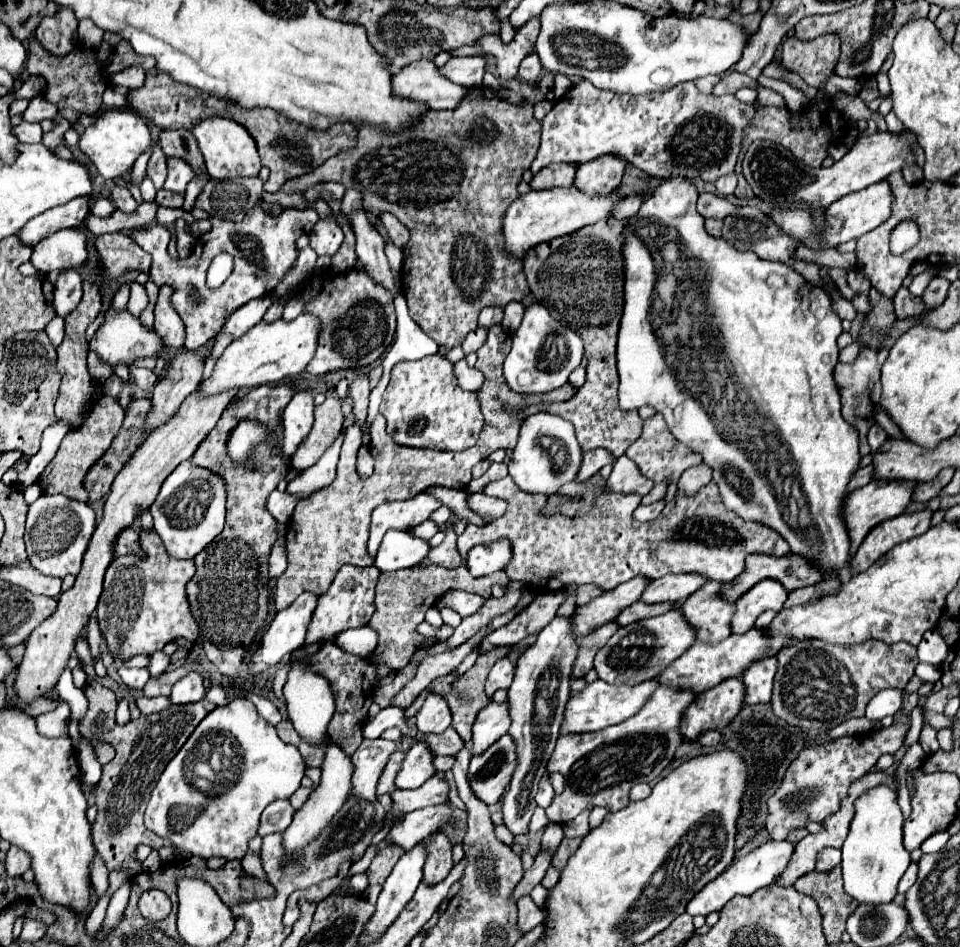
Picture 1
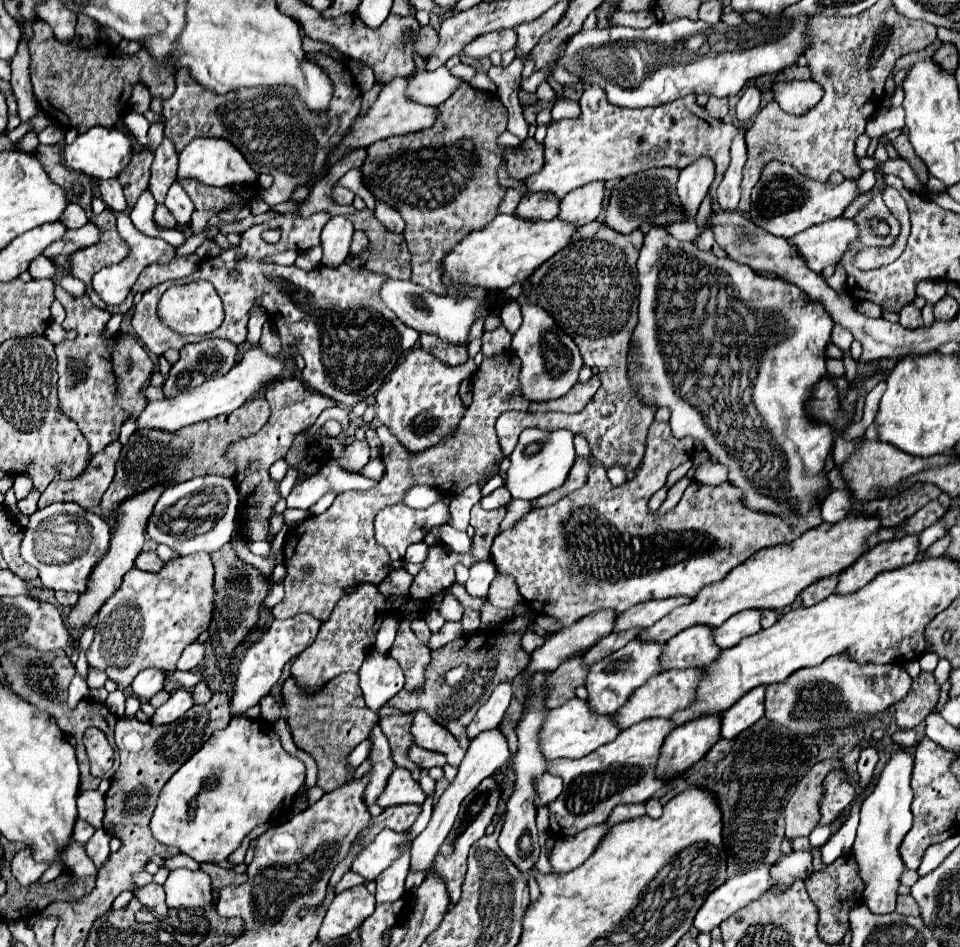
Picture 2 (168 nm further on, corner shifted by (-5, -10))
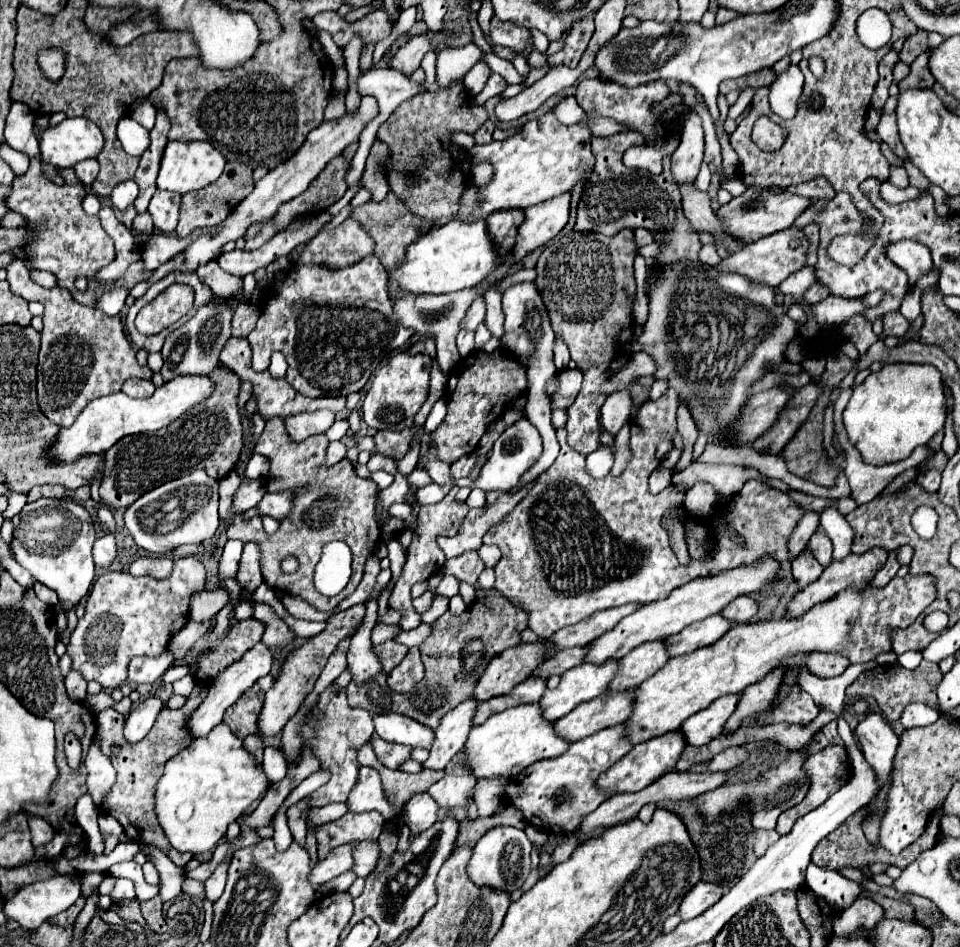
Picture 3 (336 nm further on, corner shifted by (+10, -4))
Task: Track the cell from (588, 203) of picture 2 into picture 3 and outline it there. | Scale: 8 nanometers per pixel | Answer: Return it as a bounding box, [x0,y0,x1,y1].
[514,192,570,260]

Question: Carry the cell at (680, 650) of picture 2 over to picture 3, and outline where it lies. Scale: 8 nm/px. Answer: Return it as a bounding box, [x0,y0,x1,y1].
[610,640,668,690]

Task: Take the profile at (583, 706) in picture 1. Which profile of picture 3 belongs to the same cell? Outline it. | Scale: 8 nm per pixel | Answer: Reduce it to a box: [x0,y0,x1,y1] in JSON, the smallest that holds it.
[464,702,570,778]

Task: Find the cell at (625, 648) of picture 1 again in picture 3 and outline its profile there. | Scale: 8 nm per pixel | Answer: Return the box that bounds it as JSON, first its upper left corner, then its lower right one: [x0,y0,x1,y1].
[540,658,618,720]

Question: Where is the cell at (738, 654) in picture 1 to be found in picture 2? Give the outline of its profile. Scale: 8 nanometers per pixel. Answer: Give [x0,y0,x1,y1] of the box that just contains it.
[613,668,701,730]

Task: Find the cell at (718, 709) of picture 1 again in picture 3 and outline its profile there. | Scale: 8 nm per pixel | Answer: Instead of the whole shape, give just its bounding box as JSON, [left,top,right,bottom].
[598,730,684,794]

